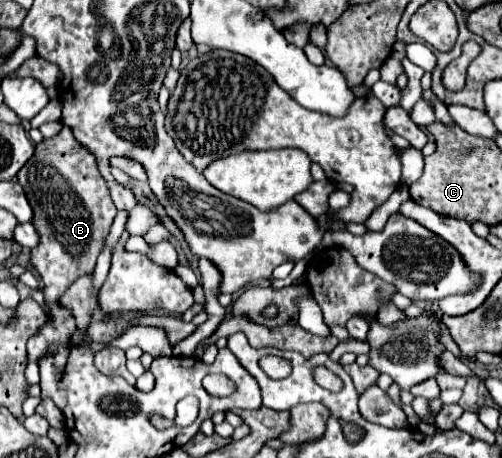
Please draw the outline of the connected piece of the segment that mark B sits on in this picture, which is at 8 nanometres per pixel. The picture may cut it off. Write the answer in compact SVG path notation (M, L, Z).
M63 127L59 135L43 139L35 147L33 159L29 159L29 163L17 173L17 181L33 207L33 225L39 233L39 245L31 249L31 263L43 281L43 297L49 309L49 323L27 341L27 359L37 361L45 355L49 343L67 341L73 333L75 321L69 311L59 307L57 299L77 275L95 269L103 237L107 235L117 209L111 201L105 179L95 167L93 155L73 139L69 127Z

